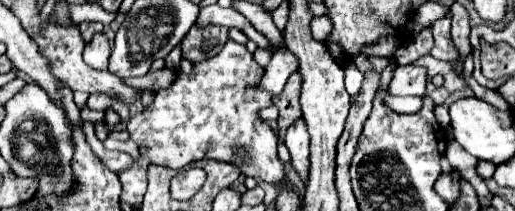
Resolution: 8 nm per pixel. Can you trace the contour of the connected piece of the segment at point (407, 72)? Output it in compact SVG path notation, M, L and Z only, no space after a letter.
M418 64L398 66L394 70L392 82L388 86L388 94L392 96L424 96L426 92L426 68Z

